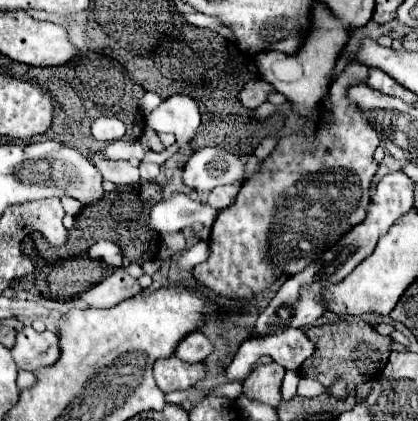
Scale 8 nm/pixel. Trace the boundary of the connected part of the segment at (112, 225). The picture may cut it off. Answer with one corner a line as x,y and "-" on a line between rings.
119,187
111,193
105,193
103,199
97,201
95,205
81,209
81,213
75,217
73,229
69,231
69,239
63,247
51,247
39,239
35,239
35,247
43,259
47,259
49,263
57,263
73,255
85,255
93,243
105,239
119,245
119,249
131,263
141,265
145,261
157,259
159,251
159,237
149,229
147,221
149,221
149,207
139,199
139,191
135,187

